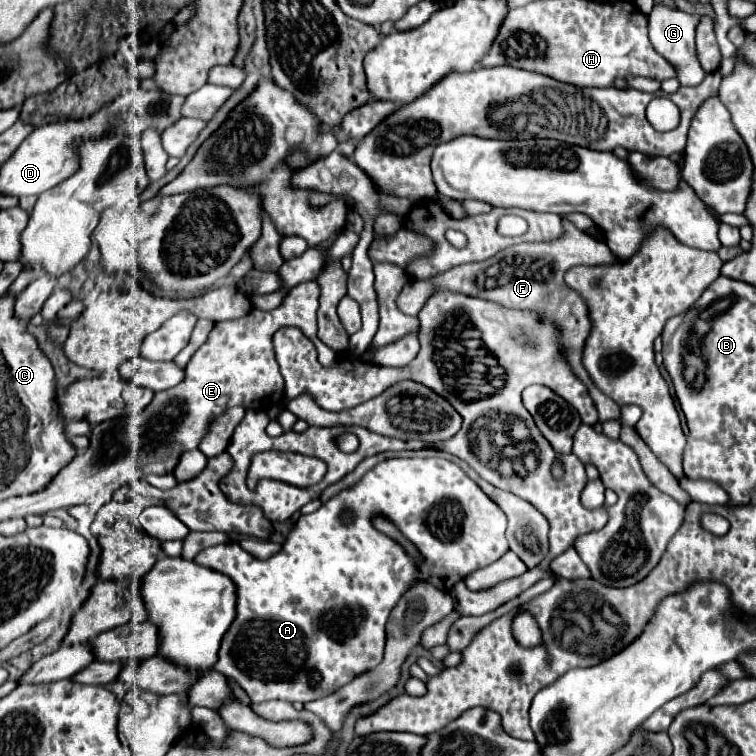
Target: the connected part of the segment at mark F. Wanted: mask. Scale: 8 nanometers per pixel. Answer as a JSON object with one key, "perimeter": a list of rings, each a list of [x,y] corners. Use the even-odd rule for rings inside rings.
{"perimeter":[[[561,215],[561,223],[563,223],[563,233],[557,239],[541,241],[541,243],[511,245],[511,247],[503,249],[501,253],[497,253],[493,259],[485,259],[479,263],[463,263],[463,265],[457,265],[441,275],[431,277],[431,279],[409,279],[405,283],[405,287],[401,289],[401,293],[397,295],[397,307],[407,315],[417,315],[421,311],[423,303],[427,303],[427,299],[441,289],[471,295],[471,297],[489,299],[493,303],[499,303],[505,309],[535,311],[537,315],[543,309],[541,303],[561,303],[561,299],[565,299],[566,358],[574,373],[587,385],[591,399],[599,411],[599,421],[603,423],[607,419],[619,419],[621,417],[619,405],[595,387],[595,383],[591,381],[582,364],[583,343],[585,343],[585,337],[589,335],[589,313],[587,313],[583,299],[575,291],[571,291],[563,281],[563,275],[569,267],[613,263],[615,255],[609,251],[605,241],[593,239],[587,233],[579,231],[565,215]]]}

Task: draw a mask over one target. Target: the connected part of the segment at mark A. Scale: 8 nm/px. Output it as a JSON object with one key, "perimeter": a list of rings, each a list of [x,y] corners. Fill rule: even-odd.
{"perimeter":[[[417,457],[387,459],[365,473],[355,487],[341,491],[321,505],[319,511],[301,515],[287,535],[283,549],[273,557],[257,559],[235,541],[213,545],[195,557],[195,563],[231,577],[237,587],[237,615],[223,637],[215,669],[239,683],[253,703],[273,699],[307,703],[321,699],[381,663],[387,615],[413,581],[421,579],[443,591],[451,591],[455,583],[475,569],[497,561],[509,549],[505,527],[507,519],[501,507],[497,507],[455,463]],[[373,513],[383,513],[391,519],[401,533],[417,545],[425,561],[415,563],[391,537],[379,533],[371,525]],[[343,515],[351,515],[353,519],[345,521]]]}

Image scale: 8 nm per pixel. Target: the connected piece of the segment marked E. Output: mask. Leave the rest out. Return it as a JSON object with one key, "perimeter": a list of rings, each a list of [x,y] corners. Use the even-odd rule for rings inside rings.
{"perimeter":[[[305,281],[291,287],[283,303],[273,311],[253,309],[241,319],[215,323],[207,341],[195,351],[185,367],[185,379],[173,389],[157,391],[149,407],[145,407],[141,415],[137,415],[143,453],[143,457],[139,457],[143,473],[137,477],[145,477],[149,473],[171,473],[177,465],[179,455],[183,451],[197,449],[201,439],[207,435],[213,419],[223,415],[227,409],[241,405],[251,411],[267,411],[271,405],[283,403],[285,381],[279,373],[271,345],[271,337],[279,327],[297,325],[317,347],[323,367],[337,363],[339,355],[317,337],[315,313],[319,307],[319,293],[321,289],[315,281]]]}

